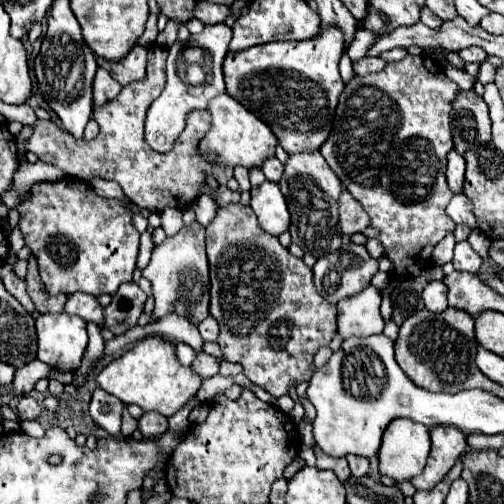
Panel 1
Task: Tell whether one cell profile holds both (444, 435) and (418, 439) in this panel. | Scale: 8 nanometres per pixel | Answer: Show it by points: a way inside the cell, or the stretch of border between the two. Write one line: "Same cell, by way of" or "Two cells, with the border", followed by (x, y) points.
Two cells, with the border (410, 481), (422, 473), (430, 455), (432, 447), (430, 428)

